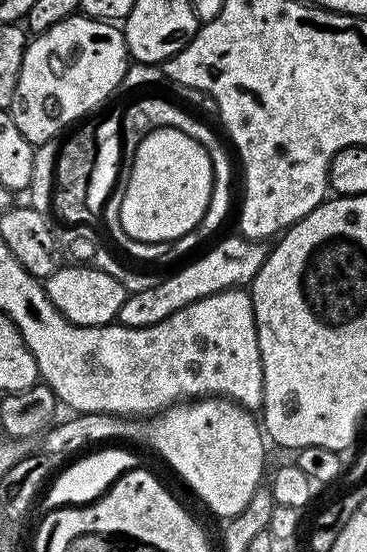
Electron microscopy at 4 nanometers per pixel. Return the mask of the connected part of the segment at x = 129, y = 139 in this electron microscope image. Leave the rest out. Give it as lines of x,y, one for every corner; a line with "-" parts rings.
143,97
140,101
135,101
131,106
123,109
123,124
121,126
121,148
119,151
119,174
111,188
109,199
103,208
101,218
102,224
107,224
107,229
111,233
117,235
123,233
123,228
119,222
119,199
122,197
127,180
131,174
131,164
135,158
137,147
141,143
141,139
145,139
145,135
149,135
155,129
176,129
185,135
189,135
189,139
193,139
197,143
201,143
201,147
205,147
205,151
211,160
211,166
215,172
215,182
211,188
211,198
209,199
209,207
205,211
202,223
189,234
189,241
199,245
206,237
214,238
219,228
223,225
223,220
227,217
227,212
231,209
231,161
227,158
228,146
219,142
219,137
206,125
203,121
198,121
195,117
190,117
183,109
178,109
171,101
166,101
163,97

